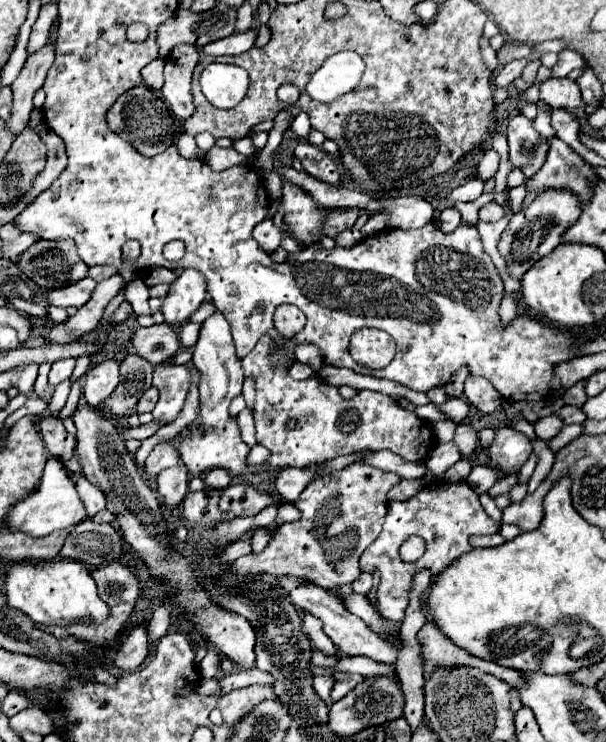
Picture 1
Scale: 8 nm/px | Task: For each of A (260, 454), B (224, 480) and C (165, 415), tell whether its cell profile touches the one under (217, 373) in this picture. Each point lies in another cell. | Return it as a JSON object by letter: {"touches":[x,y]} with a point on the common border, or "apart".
{"A":{"touches":[246,459]},"B":{"touches":[222,469]},"C":{"touches":[199,372]}}

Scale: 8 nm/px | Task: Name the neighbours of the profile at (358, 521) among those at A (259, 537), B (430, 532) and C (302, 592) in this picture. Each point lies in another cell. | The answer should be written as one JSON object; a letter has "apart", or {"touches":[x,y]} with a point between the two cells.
{"A":{"touches":[264,548]},"B":{"touches":[375,539]},"C":{"touches":[317,585]}}

